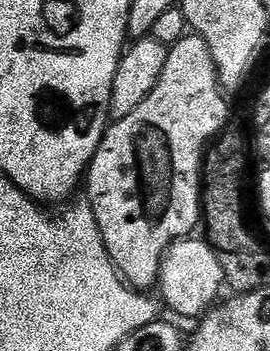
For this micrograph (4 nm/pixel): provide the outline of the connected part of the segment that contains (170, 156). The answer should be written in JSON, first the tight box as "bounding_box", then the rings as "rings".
{"bounding_box":[85,32,229,292],"rings":[[[194,32],[188,33],[187,37],[181,39],[176,46],[168,49],[167,59],[165,60],[165,72],[161,72],[161,80],[157,80],[157,88],[153,88],[153,92],[149,92],[149,96],[145,96],[145,100],[141,100],[140,106],[133,108],[133,112],[129,112],[129,116],[112,121],[108,125],[107,132],[104,134],[101,144],[93,156],[91,167],[87,170],[85,175],[85,190],[87,186],[86,205],[90,206],[93,216],[97,220],[97,228],[101,228],[103,243],[113,260],[115,269],[119,272],[119,277],[127,285],[134,286],[140,292],[150,291],[152,289],[150,286],[154,287],[158,283],[159,270],[162,268],[162,260],[166,256],[167,249],[179,239],[186,239],[194,231],[191,229],[195,225],[197,227],[200,225],[201,175],[205,151],[212,145],[213,140],[223,133],[229,122],[229,119],[227,119],[227,102],[223,97],[225,97],[225,91],[219,84],[219,73],[213,64],[213,56],[209,52],[209,44],[205,44],[205,40],[199,37],[198,34]]]}

